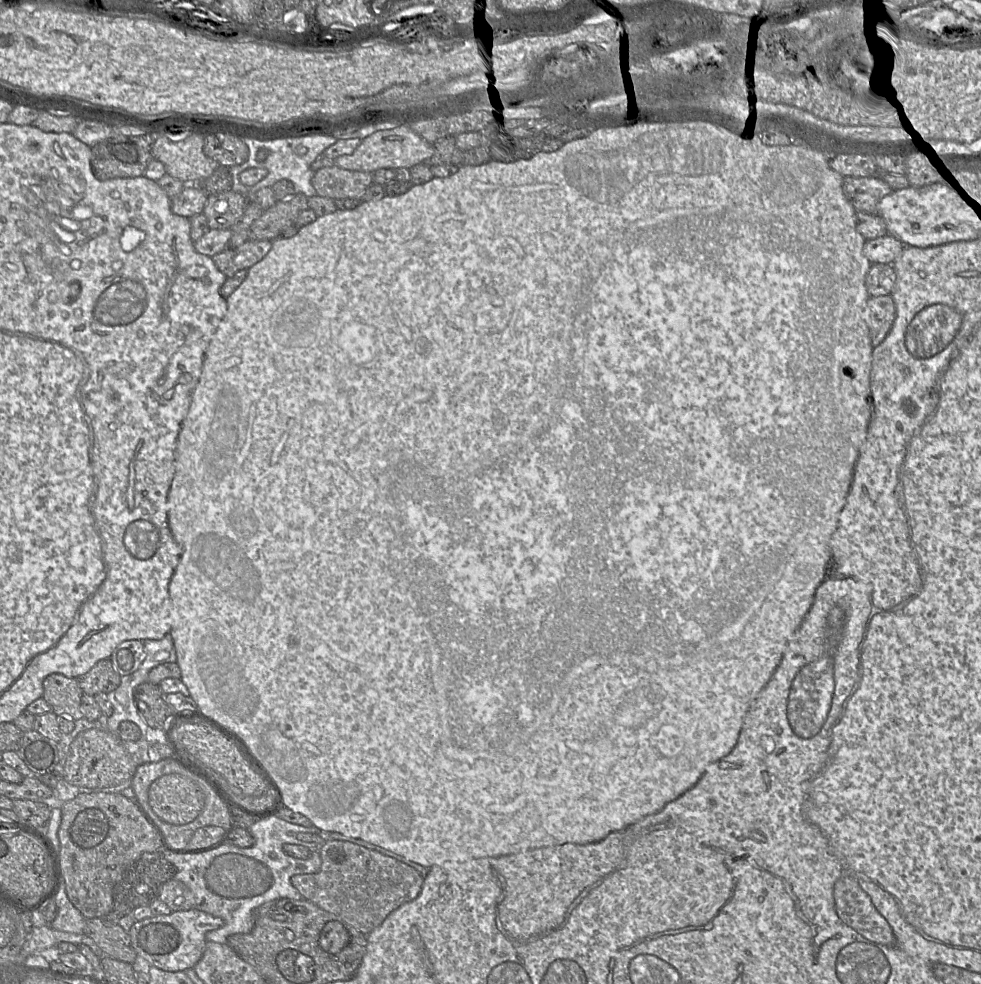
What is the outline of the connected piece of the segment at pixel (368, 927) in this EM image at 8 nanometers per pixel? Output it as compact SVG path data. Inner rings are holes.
M326 841L318 850L321 868L312 874L299 874L291 878L291 884L308 900L323 910L340 917L348 925L364 935L380 926L386 917L401 905L414 900L421 892L424 878L412 867L380 852L347 841Z

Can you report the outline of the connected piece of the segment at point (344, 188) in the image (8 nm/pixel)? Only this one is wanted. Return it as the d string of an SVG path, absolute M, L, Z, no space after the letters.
M335 164L318 169L312 177L317 195L332 199L361 197L372 182L372 173L343 169Z

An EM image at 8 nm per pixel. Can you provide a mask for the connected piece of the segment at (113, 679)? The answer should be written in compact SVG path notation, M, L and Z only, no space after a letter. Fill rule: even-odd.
M110 658L100 660L88 673L78 679L83 693L95 696L115 691L122 676L116 671Z

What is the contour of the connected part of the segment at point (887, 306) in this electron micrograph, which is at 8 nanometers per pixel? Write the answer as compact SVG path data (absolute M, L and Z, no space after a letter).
M892 296L871 297L866 305L866 324L869 328L871 345L878 347L889 333L895 318Z

